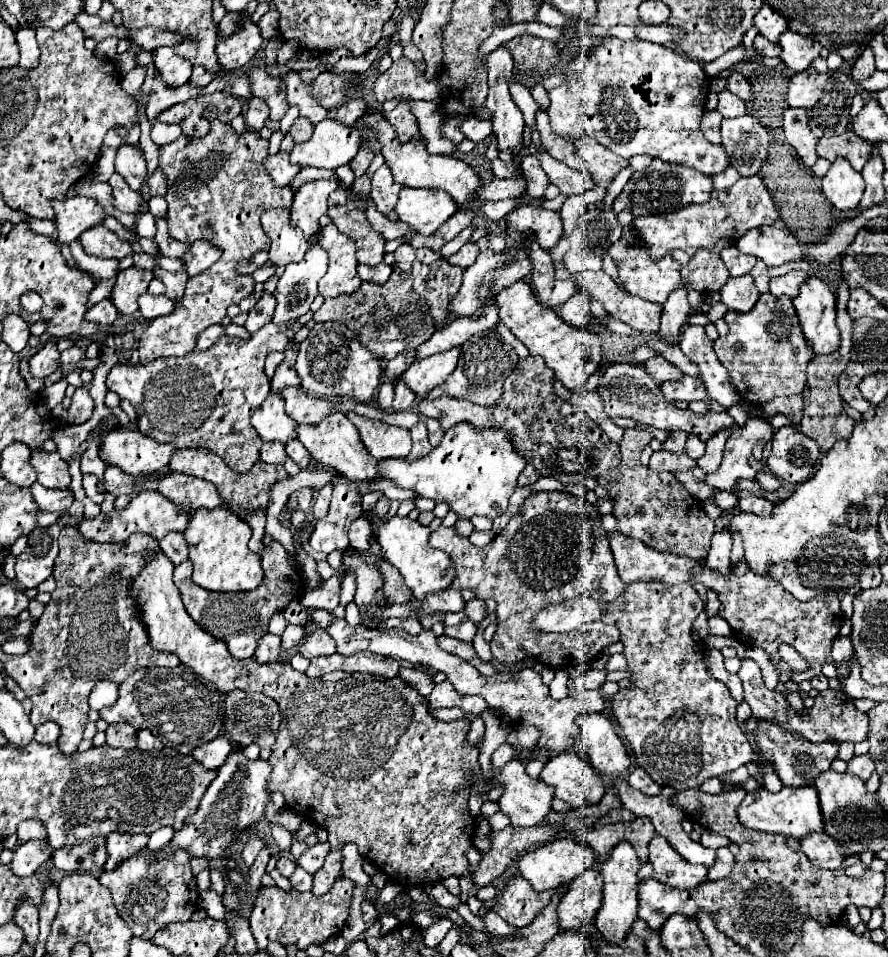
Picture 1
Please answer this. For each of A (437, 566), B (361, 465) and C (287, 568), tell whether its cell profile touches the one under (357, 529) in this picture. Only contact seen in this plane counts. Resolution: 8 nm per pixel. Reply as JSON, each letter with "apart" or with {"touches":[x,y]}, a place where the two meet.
{"A":{"touches":[371,524]},"B":"apart","C":"apart"}

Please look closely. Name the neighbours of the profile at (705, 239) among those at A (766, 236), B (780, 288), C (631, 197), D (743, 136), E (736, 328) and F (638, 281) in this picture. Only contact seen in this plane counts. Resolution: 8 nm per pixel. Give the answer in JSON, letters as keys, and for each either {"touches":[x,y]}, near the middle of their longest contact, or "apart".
{"A":{"touches":[754,228]},"B":"apart","C":{"touches":[678,208]},"D":{"touches":[749,175]},"E":"apart","F":{"touches":[647,245]}}

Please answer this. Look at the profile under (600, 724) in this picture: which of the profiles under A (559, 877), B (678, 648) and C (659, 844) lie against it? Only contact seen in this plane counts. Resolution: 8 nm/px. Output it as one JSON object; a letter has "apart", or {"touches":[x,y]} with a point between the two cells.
{"A":"apart","B":{"touches":[619,733]},"C":"apart"}

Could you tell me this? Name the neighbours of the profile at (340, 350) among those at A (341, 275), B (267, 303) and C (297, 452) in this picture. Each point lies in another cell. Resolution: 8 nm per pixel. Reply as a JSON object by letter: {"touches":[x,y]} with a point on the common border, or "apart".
{"A":"apart","B":"apart","C":"apart"}

